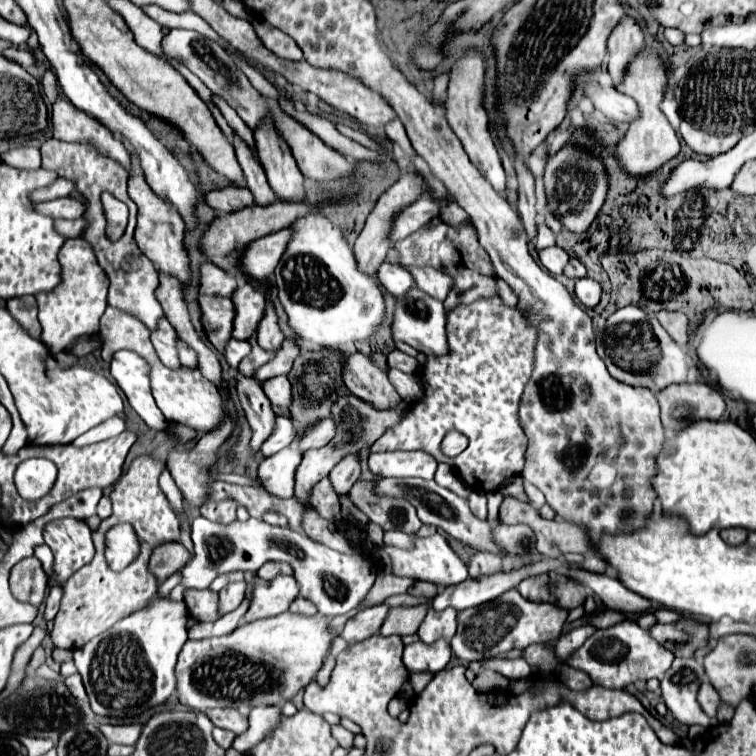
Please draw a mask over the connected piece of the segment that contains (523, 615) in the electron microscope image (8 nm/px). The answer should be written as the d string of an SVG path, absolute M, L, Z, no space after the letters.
M510 589L510 593L504 593L498 597L498 601L490 601L490 605L480 605L478 609L466 609L458 613L458 633L452 637L450 645L452 651L466 661L480 661L484 657L492 657L498 653L506 653L512 649L524 649L530 643L548 643L556 641L562 635L562 627L568 613L566 609L558 609L556 605L538 605L532 601L526 601L516 589Z

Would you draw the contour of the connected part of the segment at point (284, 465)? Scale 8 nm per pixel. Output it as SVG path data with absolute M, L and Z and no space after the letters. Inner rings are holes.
M290 445L272 457L266 457L258 467L258 483L274 497L294 497L294 473L302 461L302 451Z

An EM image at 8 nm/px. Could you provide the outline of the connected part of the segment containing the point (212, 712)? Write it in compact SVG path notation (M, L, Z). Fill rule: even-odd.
M208 709L206 715L216 727L230 729L236 735L240 735L248 729L248 719L238 709Z

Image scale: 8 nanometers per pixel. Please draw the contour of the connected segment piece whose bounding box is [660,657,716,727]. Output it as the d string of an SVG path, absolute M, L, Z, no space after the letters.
M676 657L672 667L664 673L664 679L660 681L662 699L668 711L682 725L704 725L704 727L716 725L714 719L702 713L696 701L696 693L702 681L704 681L702 663L686 657Z

